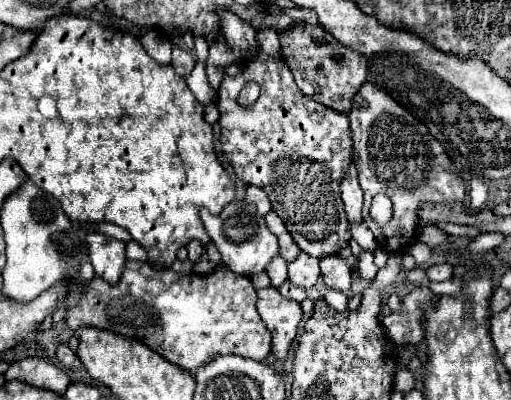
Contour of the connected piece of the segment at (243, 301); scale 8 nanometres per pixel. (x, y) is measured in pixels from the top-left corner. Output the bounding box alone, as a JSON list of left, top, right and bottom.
[66,259,270,373]

